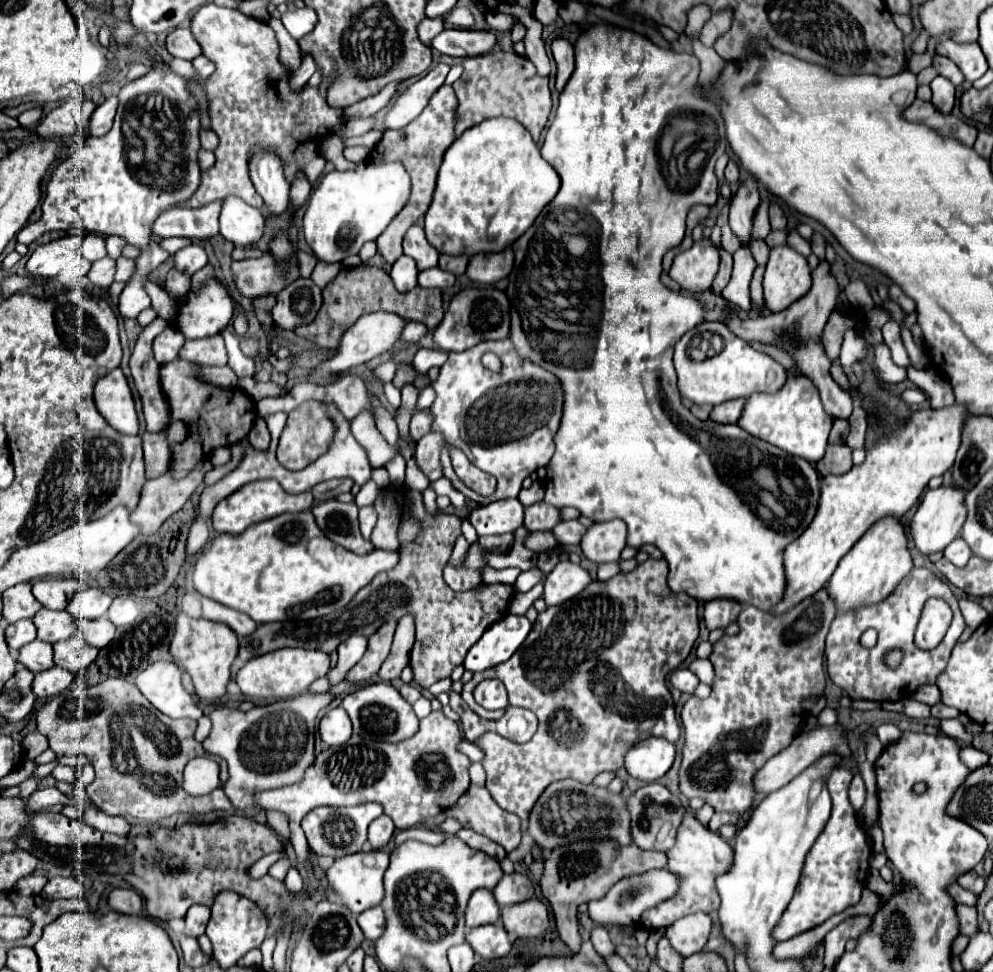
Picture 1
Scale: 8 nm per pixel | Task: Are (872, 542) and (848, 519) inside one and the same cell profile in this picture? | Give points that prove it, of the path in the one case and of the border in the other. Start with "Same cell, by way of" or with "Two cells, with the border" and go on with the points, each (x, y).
Two cells, with the border (838, 564), (855, 546), (855, 543), (858, 543), (859, 539), (862, 539), (862, 536), (879, 519), (886, 517), (901, 518)

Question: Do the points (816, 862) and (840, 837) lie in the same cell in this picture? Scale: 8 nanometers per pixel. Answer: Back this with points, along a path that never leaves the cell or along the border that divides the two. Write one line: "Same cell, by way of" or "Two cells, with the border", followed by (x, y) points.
Same cell, by way of (830, 850)

